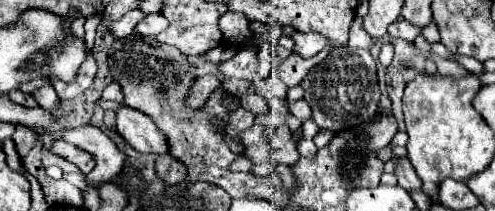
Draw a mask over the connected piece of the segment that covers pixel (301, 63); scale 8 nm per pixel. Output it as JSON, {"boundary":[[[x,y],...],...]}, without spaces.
{"boundary":[[[322,50],[318,56],[310,58],[310,60],[304,60],[300,58],[298,54],[290,54],[282,64],[280,64],[280,80],[292,88],[292,86],[298,86],[302,82],[302,78],[306,78],[308,70],[314,68],[318,62],[322,62],[324,58],[328,56],[328,50]]]}

